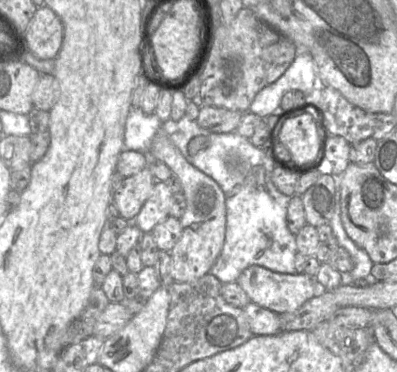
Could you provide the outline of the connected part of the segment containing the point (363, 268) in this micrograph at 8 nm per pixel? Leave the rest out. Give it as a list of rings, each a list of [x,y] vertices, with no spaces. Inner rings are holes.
[[[337,189],[336,205],[329,225],[339,246],[344,248],[351,255],[354,262],[354,268],[348,274],[343,274],[345,276],[344,283],[355,283],[359,280],[364,280],[369,274],[371,274],[373,262],[369,255],[351,240],[344,230],[341,221],[339,191]]]

